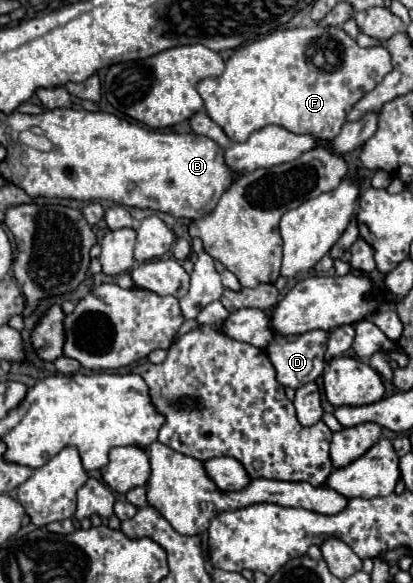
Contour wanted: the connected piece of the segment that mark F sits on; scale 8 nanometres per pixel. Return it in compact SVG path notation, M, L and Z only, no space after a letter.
M316 24L312 28L278 30L262 40L234 50L220 78L206 78L196 88L204 98L208 116L232 142L244 142L252 132L270 124L282 126L292 134L310 134L318 140L332 140L346 122L350 108L366 92L376 88L390 70L390 54L384 46L360 48L342 28L322 28Z

